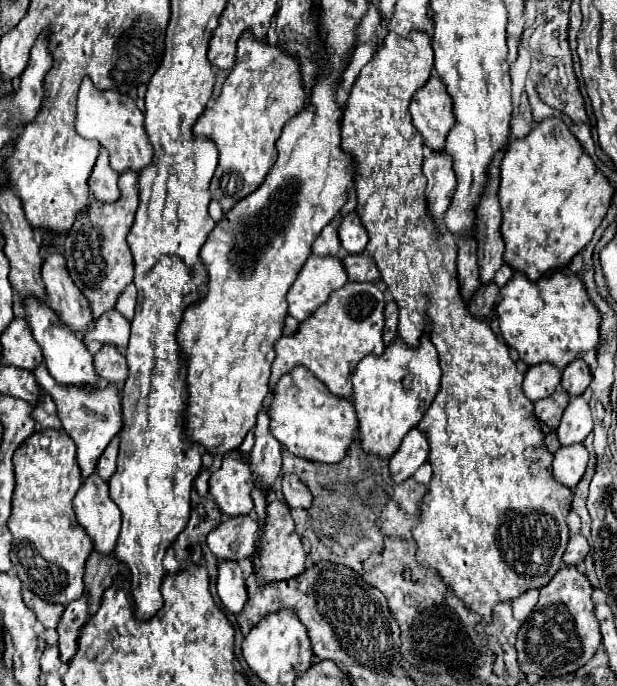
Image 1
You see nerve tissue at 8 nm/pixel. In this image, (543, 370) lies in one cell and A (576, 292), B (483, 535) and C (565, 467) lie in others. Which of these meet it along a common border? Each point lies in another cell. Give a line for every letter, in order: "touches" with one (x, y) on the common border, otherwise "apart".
A: touches (551, 365)
B: touches (523, 391)
C: apart

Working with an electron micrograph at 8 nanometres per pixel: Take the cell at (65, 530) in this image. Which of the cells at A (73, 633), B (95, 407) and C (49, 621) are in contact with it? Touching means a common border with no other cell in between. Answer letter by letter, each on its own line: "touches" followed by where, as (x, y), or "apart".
A: touches (75, 599)
B: touches (75, 452)
C: touches (41, 597)

